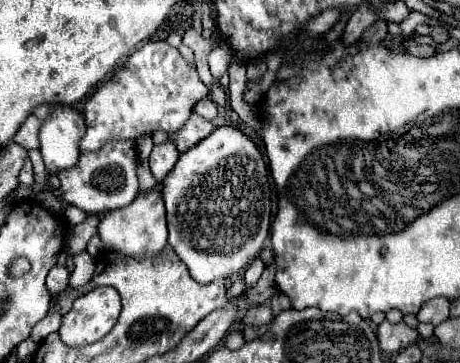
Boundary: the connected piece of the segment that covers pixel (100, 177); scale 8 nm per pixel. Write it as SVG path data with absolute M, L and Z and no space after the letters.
M134 140L126 142L106 142L98 152L82 152L74 168L58 172L62 182L60 198L66 204L74 204L86 214L104 214L114 208L130 204L138 196L138 178L136 178L138 154Z

